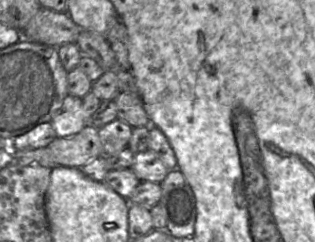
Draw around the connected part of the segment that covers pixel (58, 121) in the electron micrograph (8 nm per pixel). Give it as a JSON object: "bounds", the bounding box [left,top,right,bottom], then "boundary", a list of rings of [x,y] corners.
{"bounds":[50,95,87,138],"boundary":[[[67,95],[50,124],[55,130],[57,138],[69,137],[79,133],[87,124],[82,99]]]}

